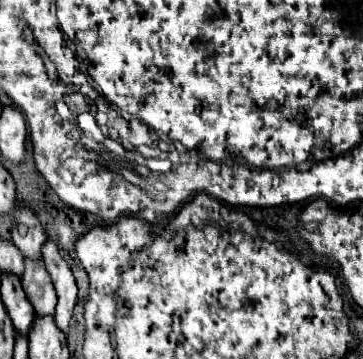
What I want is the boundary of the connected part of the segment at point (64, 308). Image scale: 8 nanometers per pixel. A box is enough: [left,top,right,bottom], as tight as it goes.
[41,238,77,332]

